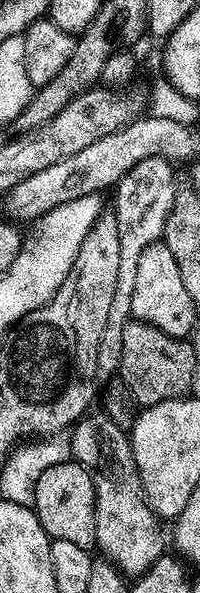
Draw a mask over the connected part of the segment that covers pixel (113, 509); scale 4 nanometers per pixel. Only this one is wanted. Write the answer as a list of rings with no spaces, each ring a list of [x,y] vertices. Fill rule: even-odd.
[[[98,494],[95,499],[96,546],[101,547],[102,553],[105,554],[102,556],[126,577],[144,575],[166,550],[165,543],[161,540],[160,525],[162,526],[162,524],[159,522],[158,516],[154,515],[153,510],[149,508],[144,494],[136,494]]]

